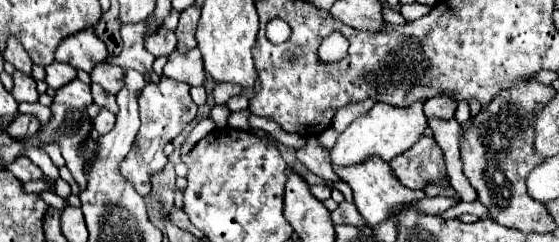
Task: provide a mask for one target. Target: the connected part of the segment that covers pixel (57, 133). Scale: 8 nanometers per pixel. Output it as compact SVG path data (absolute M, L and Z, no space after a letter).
M73 79L71 83L63 85L61 89L57 89L55 97L53 97L53 105L51 105L51 111L53 111L53 119L49 121L49 125L43 129L41 135L33 135L29 137L25 143L27 145L33 145L33 147L39 147L39 143L47 143L47 141L57 141L61 145L61 153L63 153L63 159L67 161L67 169L71 171L73 179L77 183L85 181L85 175L81 171L81 157L79 157L79 149L83 145L83 141L87 139L87 135L91 133L91 119L87 117L87 105L93 103L93 97L91 97L91 85L79 81L79 79Z

